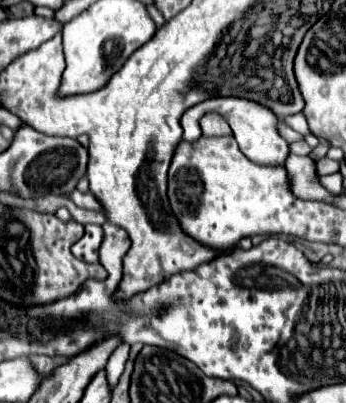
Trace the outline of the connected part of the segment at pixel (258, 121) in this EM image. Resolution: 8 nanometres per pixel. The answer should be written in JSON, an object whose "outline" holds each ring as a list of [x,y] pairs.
{"outline":[[[217,97],[217,99],[207,99],[205,103],[199,103],[195,107],[191,107],[189,111],[185,111],[185,115],[181,117],[181,127],[183,127],[183,141],[197,141],[200,137],[199,120],[207,113],[219,113],[223,115],[223,119],[229,123],[233,137],[237,139],[239,149],[243,151],[243,155],[247,155],[251,161],[255,163],[265,163],[265,165],[283,165],[289,147],[287,141],[281,139],[275,131],[277,125],[277,117],[263,105],[255,103],[255,101],[247,101],[247,99],[237,99],[237,97]]]}

